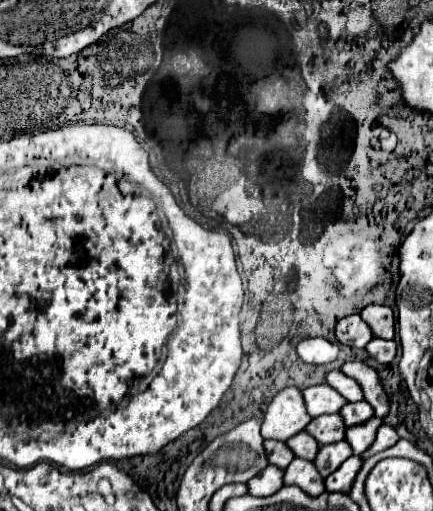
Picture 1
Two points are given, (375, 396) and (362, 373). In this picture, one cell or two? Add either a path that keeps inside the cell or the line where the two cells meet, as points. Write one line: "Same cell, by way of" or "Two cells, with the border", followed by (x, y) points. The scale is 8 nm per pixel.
Same cell, by way of (366, 386)

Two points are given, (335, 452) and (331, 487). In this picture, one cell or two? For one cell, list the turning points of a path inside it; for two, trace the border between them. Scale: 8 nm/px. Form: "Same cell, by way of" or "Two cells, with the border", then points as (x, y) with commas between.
Two cells, with the border (324, 478), (329, 477), (336, 469), (339, 469), (340, 465), (343, 465), (344, 461), (347, 461), (353, 454)

